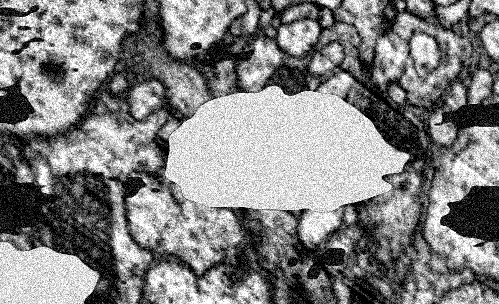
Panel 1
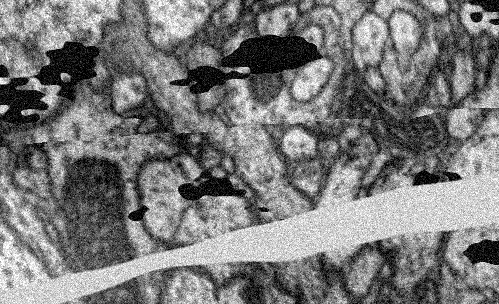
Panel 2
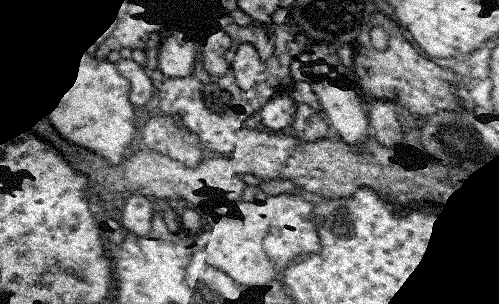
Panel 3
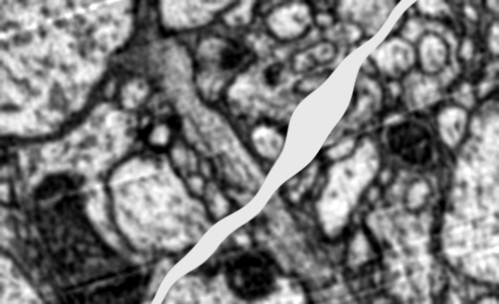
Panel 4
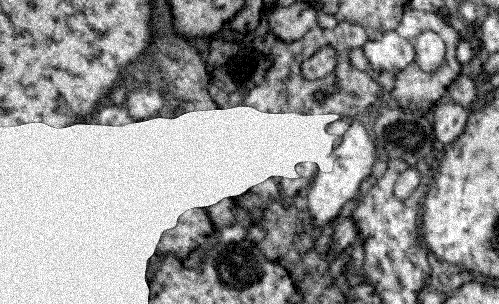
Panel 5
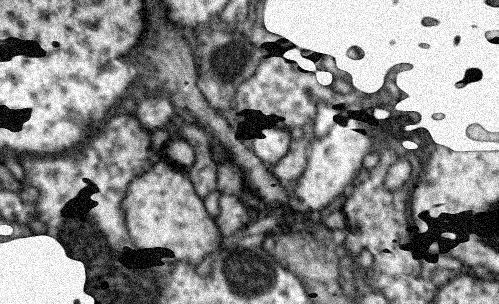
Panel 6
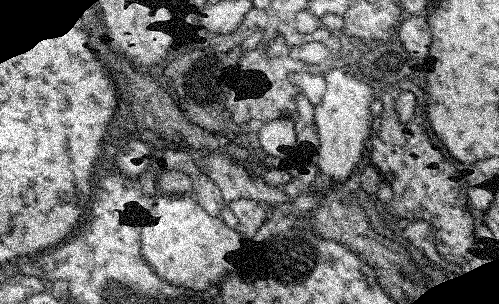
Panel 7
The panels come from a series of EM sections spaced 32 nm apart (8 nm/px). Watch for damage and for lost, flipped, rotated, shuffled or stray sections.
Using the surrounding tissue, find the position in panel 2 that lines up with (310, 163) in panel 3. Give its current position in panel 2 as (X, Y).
(278, 199)

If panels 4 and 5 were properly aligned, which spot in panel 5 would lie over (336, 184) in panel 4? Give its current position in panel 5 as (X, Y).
(329, 179)

